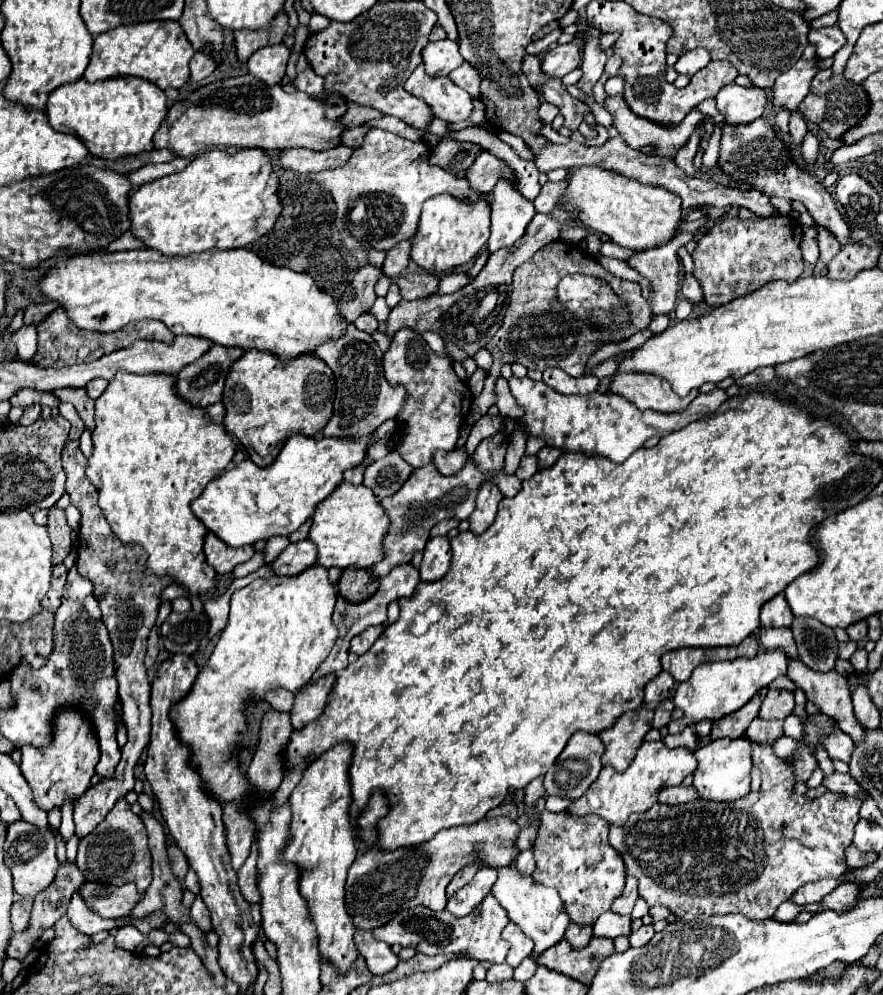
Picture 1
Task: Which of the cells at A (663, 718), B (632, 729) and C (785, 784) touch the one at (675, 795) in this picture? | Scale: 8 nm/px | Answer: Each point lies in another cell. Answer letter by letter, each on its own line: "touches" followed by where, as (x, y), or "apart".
A: apart
B: apart
C: touches (677, 804)

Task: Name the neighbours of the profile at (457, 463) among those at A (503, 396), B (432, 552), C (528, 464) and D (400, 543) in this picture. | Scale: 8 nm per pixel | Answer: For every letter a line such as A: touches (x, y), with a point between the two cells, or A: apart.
A: apart
B: apart
C: apart
D: touches (451, 474)

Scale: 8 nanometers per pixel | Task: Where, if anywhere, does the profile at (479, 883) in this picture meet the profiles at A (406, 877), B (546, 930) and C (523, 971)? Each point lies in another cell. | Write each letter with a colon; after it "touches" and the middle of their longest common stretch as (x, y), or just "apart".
A: touches (490, 866)
B: touches (495, 881)
C: apart

